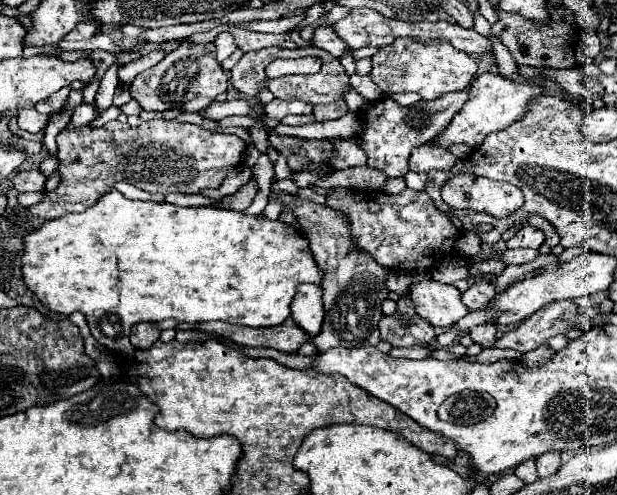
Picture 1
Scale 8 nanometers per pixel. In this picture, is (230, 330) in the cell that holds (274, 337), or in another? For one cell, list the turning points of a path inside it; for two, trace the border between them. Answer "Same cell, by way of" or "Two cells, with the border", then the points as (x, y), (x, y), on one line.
Same cell, by way of (251, 340)

